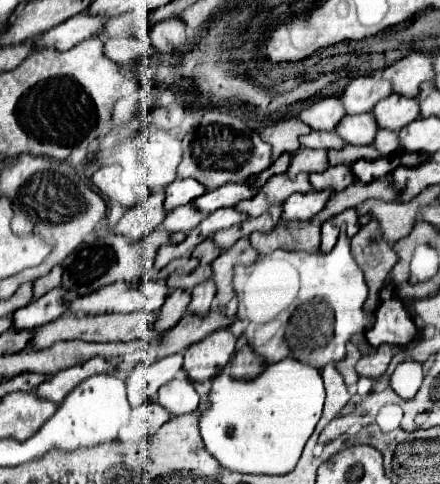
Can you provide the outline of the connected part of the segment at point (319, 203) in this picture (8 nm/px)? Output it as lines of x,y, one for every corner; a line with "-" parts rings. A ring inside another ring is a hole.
323,189
323,191
309,191
309,193
295,193
291,195
285,205
283,205
283,219
299,219
299,221
307,221
311,217
315,217
329,201
329,197
333,195
331,189

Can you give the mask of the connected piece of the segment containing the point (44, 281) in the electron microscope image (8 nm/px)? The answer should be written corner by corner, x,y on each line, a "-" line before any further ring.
61,265
53,267
47,275
39,277
39,279
35,281
35,299
41,297
41,295
45,295
45,293
49,293
49,291
55,289
55,287
59,287
59,285
61,285
61,277
63,277
63,267
61,267

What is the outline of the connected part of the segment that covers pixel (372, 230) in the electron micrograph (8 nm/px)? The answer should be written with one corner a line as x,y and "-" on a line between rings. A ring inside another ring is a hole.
375,219
369,221
365,227
361,227
359,233
351,239
351,249
369,285
369,297
365,301
365,311
375,311
379,307
379,291
389,271
397,263
397,255
391,249
391,243
383,239
379,221

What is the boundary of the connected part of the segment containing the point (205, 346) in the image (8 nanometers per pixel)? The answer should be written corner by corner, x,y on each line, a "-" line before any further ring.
227,329
213,331
211,335
201,339
199,343
193,343
185,351
183,369
195,383
213,379
231,361
235,343
237,343
237,337
231,331

